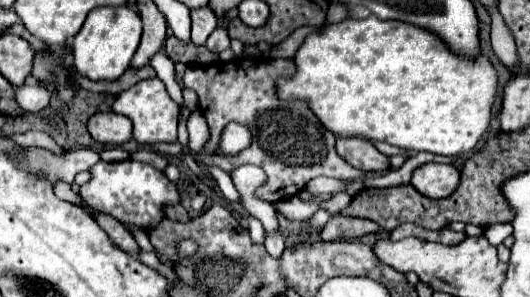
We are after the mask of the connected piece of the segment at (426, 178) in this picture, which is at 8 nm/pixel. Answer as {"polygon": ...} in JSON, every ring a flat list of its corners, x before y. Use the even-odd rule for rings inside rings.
{"polygon":[[428,162,414,170,410,184,426,198,438,200,438,198,448,198,456,190,458,182,460,182,460,172,456,166]]}

